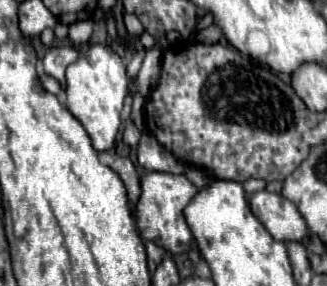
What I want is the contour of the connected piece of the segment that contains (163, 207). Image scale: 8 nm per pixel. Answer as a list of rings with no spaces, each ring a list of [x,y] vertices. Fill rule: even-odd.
[[[149,172],[143,176],[143,194],[135,206],[137,212],[137,228],[143,236],[143,240],[153,240],[155,244],[163,246],[171,254],[183,254],[193,248],[193,234],[185,222],[183,210],[193,200],[193,196],[199,192],[197,186],[193,186],[187,176],[183,174],[167,174],[167,172]]]

